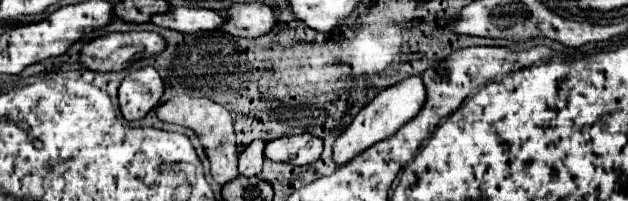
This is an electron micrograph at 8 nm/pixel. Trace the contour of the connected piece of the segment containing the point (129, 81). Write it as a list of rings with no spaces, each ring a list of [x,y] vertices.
[[[143,67],[129,73],[119,85],[119,107],[127,121],[143,119],[157,107],[163,95],[163,81],[153,67]]]

